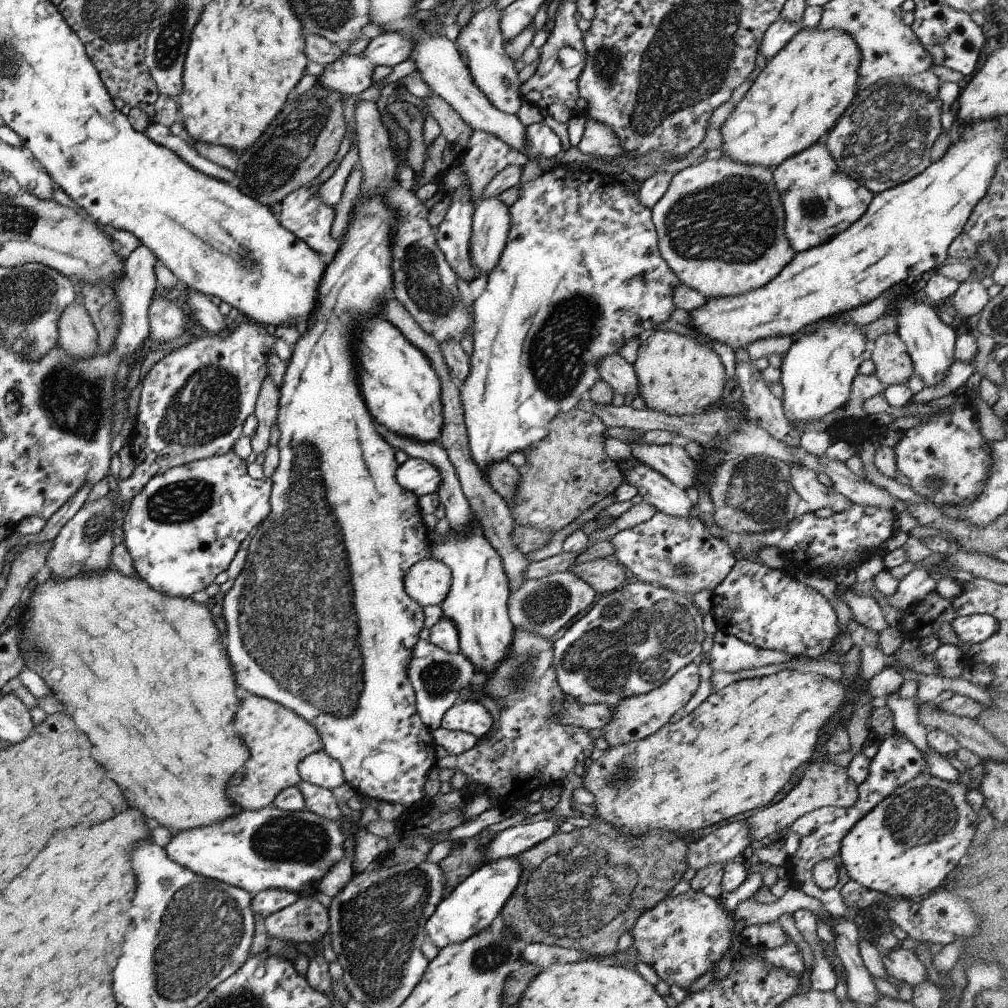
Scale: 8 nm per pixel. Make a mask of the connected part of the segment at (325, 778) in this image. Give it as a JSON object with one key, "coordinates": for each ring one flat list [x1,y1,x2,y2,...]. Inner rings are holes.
{"coordinates":[[322,748,304,756,296,766,301,780,331,790,344,782,340,764]]}

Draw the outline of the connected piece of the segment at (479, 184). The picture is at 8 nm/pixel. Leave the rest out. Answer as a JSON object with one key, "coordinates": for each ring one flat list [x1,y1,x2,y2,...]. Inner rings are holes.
{"coordinates":[[473,131,468,138,467,150,452,165,445,168,445,171,439,174,437,191,431,198,422,202,422,205,426,208,427,222,433,228,437,228,437,225,443,220,446,210,452,202,454,191,458,187,467,185,468,195,473,204,476,205,477,200,482,196,483,189,489,184,489,181,495,174,503,170,507,165,522,166,527,160,528,158,523,153,509,148,500,138,483,131]]}

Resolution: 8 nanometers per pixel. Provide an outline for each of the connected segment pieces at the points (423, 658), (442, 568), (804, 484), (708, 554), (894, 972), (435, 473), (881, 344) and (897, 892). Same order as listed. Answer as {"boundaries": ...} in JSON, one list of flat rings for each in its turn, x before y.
{"boundaries":[[[417,639,410,650,406,664,406,675,414,692,415,708,421,722,431,731,440,726,442,714,453,703,459,702,458,692,469,687,473,665,459,652,448,653,430,642]],[[426,556,414,562,403,577,404,591,419,606,440,605,450,587,448,566]],[[789,466,790,483,798,497,813,513,817,508,829,508,833,513,844,512,850,508,850,500,837,491,828,490,817,481,816,473,801,466]],[[656,513,633,528,622,530,609,538,614,546,612,558,637,581,665,587,688,595,699,590,711,592,732,569,737,557,725,541,709,534,697,517,672,517]],[[893,948,880,959,886,976,893,976,910,987,926,978,924,967,911,949]],[[407,457,407,460,398,465,395,471,397,484,412,492,417,498,437,490,441,475,439,471,421,457]],[[897,333,878,335,866,353,874,364,873,374,883,385,905,383,912,373,912,362]],[[927,770,921,771,913,778,906,780,899,786,895,787,895,790,882,798,864,817,857,819,857,822,850,826,850,829,845,833,845,836,840,840,840,847,838,850,838,857,840,858,843,868,846,870,849,879,858,882,866,889,880,892,887,896,901,897,906,899,918,900,919,898,928,896,941,884,941,881,945,878,945,875,955,868,959,862,963,860,963,856,966,854,967,848,970,846,970,842,974,837,976,826,978,823,978,816,976,812,969,807,965,801,966,786,958,783,957,781,946,781,933,776]]]}

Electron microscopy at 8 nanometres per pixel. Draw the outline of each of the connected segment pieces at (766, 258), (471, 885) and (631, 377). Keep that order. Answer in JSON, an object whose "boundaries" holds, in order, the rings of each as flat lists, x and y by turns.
{"boundaries":[[[727,157,704,159,672,174,667,190,650,210,657,248,678,281,706,299,730,297,763,286,783,270,795,254,784,231,784,210,772,170]],[[516,857,502,858,479,866,449,892,445,892,436,910,425,921,427,940,439,950,450,944,462,943,489,928,491,920,500,914,506,898,509,898,514,886,517,886,519,875,520,866]],[[619,353,601,357,596,364,596,368,600,379,607,382,613,392,623,396,625,394,638,396,638,382,633,367]]]}

